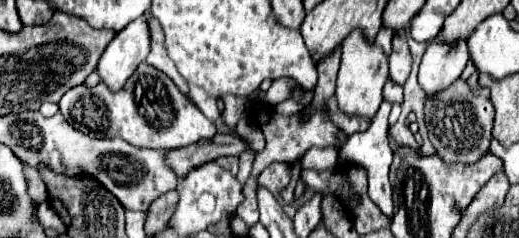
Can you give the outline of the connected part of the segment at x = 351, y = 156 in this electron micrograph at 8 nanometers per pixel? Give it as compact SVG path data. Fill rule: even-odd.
M383 102L379 112L373 118L369 130L349 136L347 144L339 150L339 160L341 162L355 162L355 164L363 166L369 172L369 196L371 196L371 200L381 208L381 212L387 218L393 218L393 212L395 212L395 208L393 208L393 188L389 184L389 166L393 162L393 154L391 154L391 148L389 148L389 142L387 142L389 112L391 112L391 104Z

